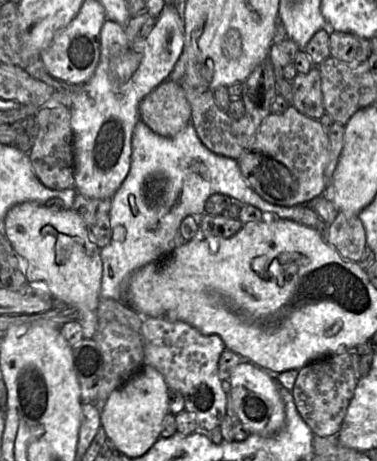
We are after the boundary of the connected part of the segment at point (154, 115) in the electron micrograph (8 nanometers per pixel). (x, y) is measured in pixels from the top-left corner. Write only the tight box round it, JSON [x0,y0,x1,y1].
[139,79,191,137]

